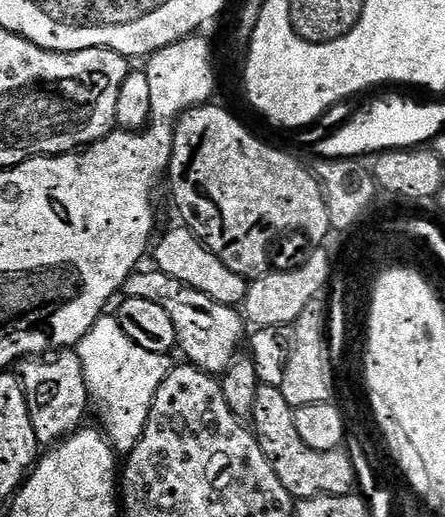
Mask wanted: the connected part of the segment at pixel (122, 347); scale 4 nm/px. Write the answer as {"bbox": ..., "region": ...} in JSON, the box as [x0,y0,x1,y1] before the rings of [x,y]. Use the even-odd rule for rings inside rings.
{"bbox":[78,316,165,456],"region":[[[102,316],[90,328],[90,332],[78,343],[80,363],[89,395],[100,406],[105,406],[100,418],[104,421],[103,433],[117,455],[127,456],[138,444],[152,407],[154,396],[160,387],[161,375],[148,374],[144,366],[152,370],[165,369],[163,357],[135,346],[124,334],[124,329],[108,316]]]}

